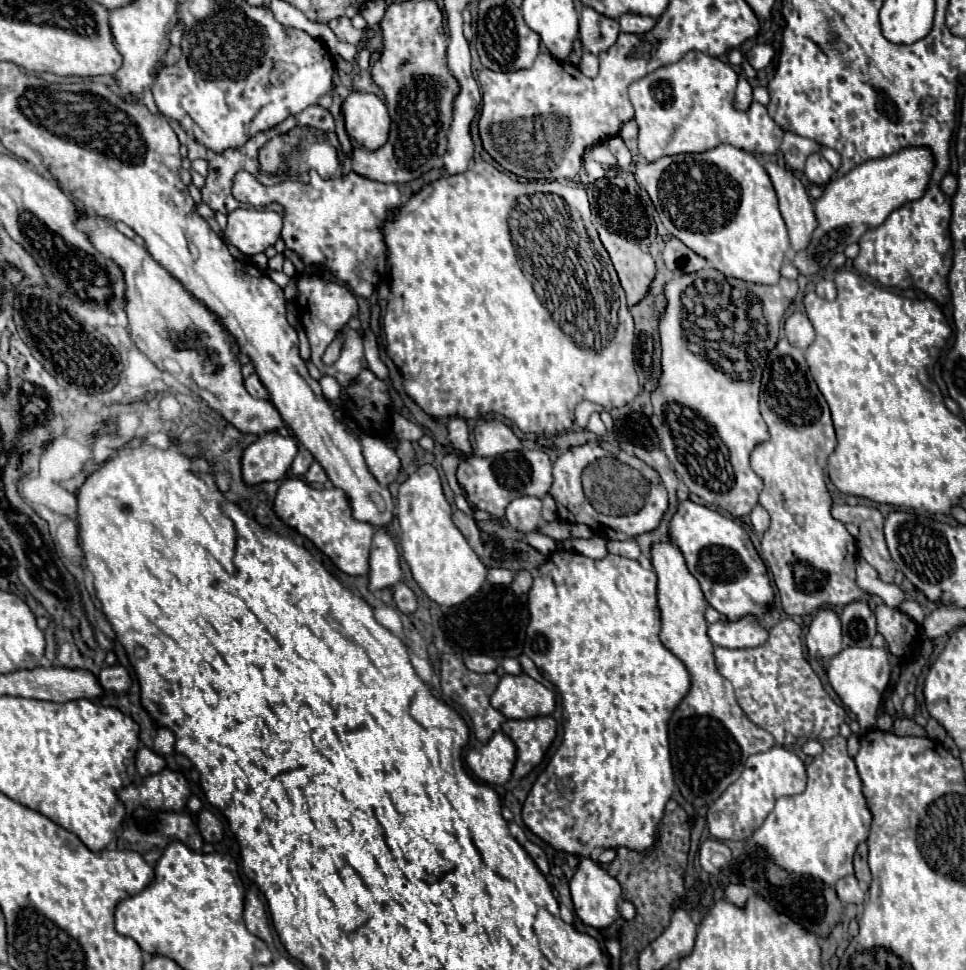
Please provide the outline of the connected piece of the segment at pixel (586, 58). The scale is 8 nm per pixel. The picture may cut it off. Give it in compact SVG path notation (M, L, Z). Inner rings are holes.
M584 53L582 63L580 63L580 71L586 73L588 77L594 77L598 73L598 57L594 53Z

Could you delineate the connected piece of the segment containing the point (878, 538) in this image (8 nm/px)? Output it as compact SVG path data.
M834 505L832 517L842 523L856 523L860 534L857 537L859 556L864 558L876 571L878 577L886 583L892 583L896 573L896 563L890 559L890 553L884 539L884 517L876 507Z

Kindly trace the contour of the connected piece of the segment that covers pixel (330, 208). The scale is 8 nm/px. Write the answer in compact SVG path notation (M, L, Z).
M238 171L234 175L232 195L252 207L280 203L286 209L282 239L288 249L294 249L306 265L330 269L340 281L352 287L356 295L370 297L374 293L384 275L384 271L378 271L378 265L388 265L382 225L402 207L402 195L398 195L396 185L370 181L356 173L348 173L346 179L326 181L314 173L308 185L282 181L268 187L248 171Z

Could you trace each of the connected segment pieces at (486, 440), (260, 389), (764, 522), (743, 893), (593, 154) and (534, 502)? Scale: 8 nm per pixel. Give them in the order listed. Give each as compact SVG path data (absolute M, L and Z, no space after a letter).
M480 421L474 435L478 457L494 457L506 451L522 449L522 441L500 421Z
M256 373L250 375L250 377L246 377L246 391L248 391L252 397L256 397L256 399L270 399L266 387L262 385L262 381L260 381L260 377L258 377Z
M756 505L750 513L750 519L752 519L752 525L754 525L754 531L756 533L764 533L770 525L770 515L766 513L766 509L762 505Z
M726 885L724 891L726 891L728 901L734 903L736 907L744 907L746 901L752 897L752 891L748 891L744 885Z
M602 145L592 146L592 149L588 149L586 157L601 163L605 167L617 167L616 158L608 149Z
M520 497L508 505L506 519L518 535L538 531L542 523L542 501L538 497Z

